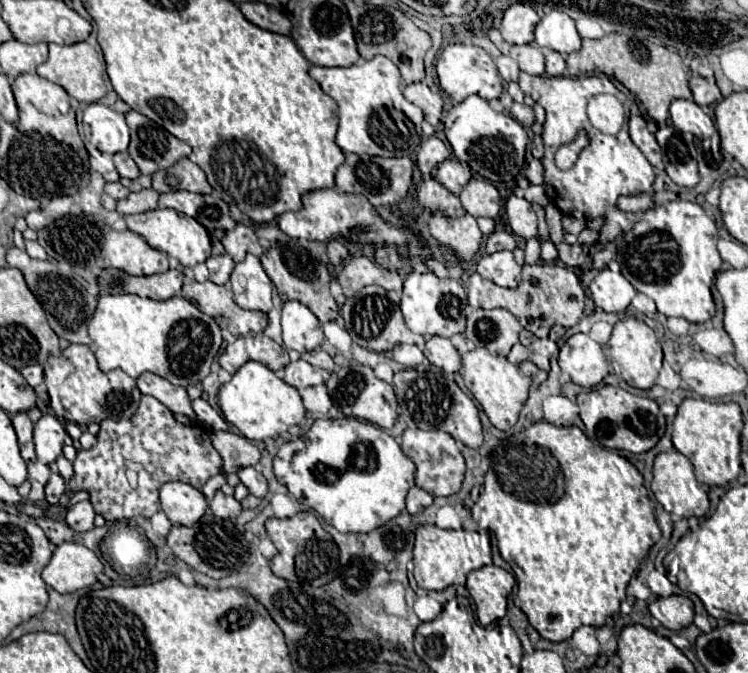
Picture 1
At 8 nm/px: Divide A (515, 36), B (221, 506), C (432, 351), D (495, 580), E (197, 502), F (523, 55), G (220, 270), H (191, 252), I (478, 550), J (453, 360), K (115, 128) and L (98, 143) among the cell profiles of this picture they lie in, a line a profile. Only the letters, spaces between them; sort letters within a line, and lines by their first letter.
A
B
C J
D
E
F
G
H
I
K L

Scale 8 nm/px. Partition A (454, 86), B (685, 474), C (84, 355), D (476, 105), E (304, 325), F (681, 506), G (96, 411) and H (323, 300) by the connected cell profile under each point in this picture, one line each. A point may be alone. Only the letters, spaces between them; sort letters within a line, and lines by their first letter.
A
B F
C G
D
E
H

